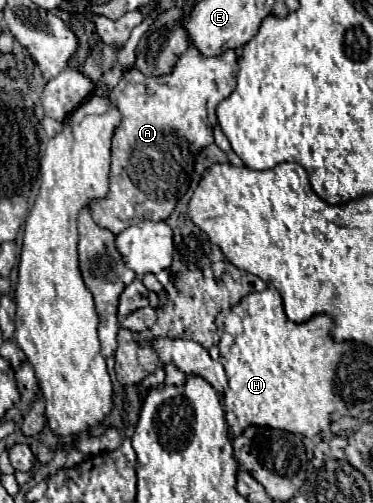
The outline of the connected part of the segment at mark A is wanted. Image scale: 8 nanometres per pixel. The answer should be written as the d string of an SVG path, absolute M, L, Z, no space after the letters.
M194 47L174 65L174 71L166 77L144 77L136 69L124 71L120 83L110 91L112 103L124 115L122 125L116 129L112 139L112 169L110 169L110 193L102 201L94 201L90 207L92 219L112 231L114 235L140 221L166 221L174 211L176 201L186 193L190 177L186 169L194 167L194 155L204 145L214 143L212 127L216 125L216 105L236 89L236 51L226 51L218 57L202 57Z

